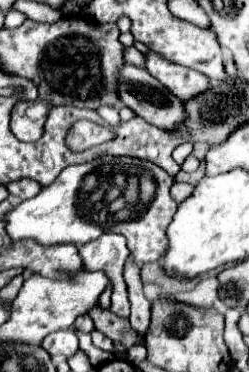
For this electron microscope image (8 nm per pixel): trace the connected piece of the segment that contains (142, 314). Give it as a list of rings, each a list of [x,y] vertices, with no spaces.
[[[133,258],[125,262],[125,282],[129,288],[129,302],[131,302],[131,316],[129,322],[139,336],[145,336],[151,324],[151,302],[143,296],[143,284],[139,278],[139,266]]]

